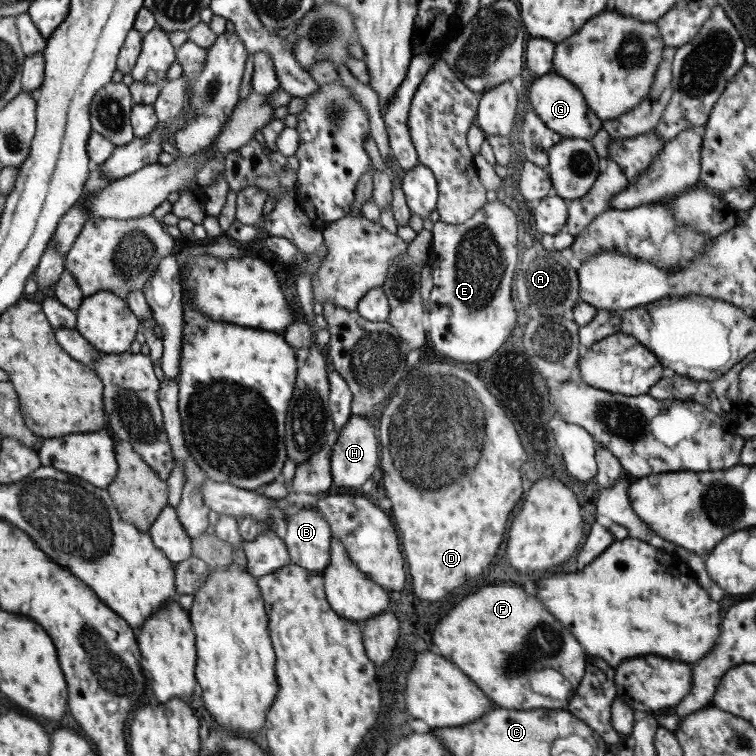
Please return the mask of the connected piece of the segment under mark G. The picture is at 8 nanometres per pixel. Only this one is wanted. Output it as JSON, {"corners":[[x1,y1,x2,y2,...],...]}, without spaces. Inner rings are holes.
{"corners":[[551,71,528,85,528,98,533,112,549,130,567,138,590,139,601,126,600,121,584,101,581,91,562,76]]}

